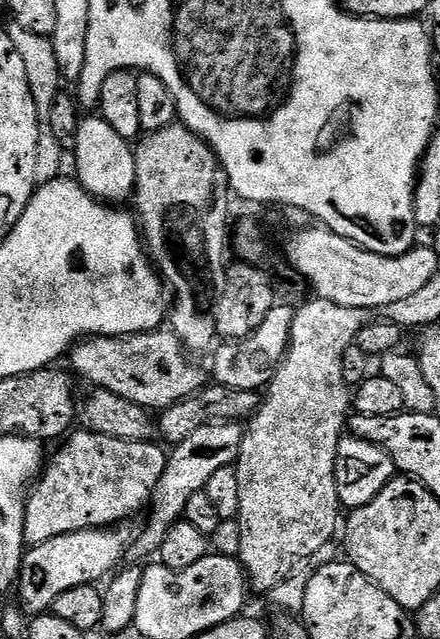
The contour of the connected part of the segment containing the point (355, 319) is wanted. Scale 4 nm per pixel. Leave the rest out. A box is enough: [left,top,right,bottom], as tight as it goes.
[234,299,369,595]

